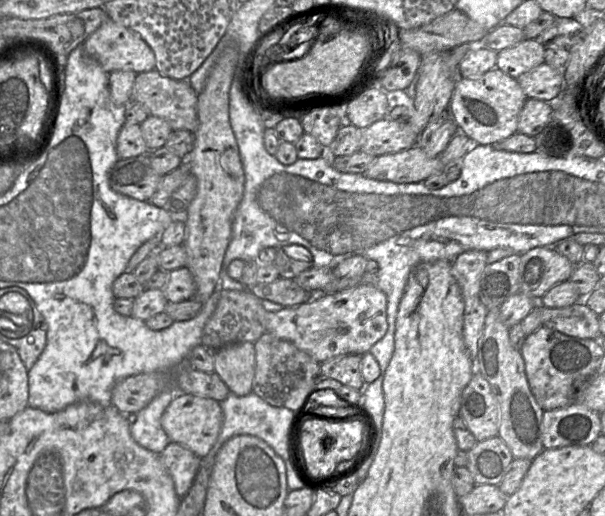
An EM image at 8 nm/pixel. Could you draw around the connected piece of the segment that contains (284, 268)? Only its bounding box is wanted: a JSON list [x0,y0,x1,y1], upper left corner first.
[274,244,313,279]

